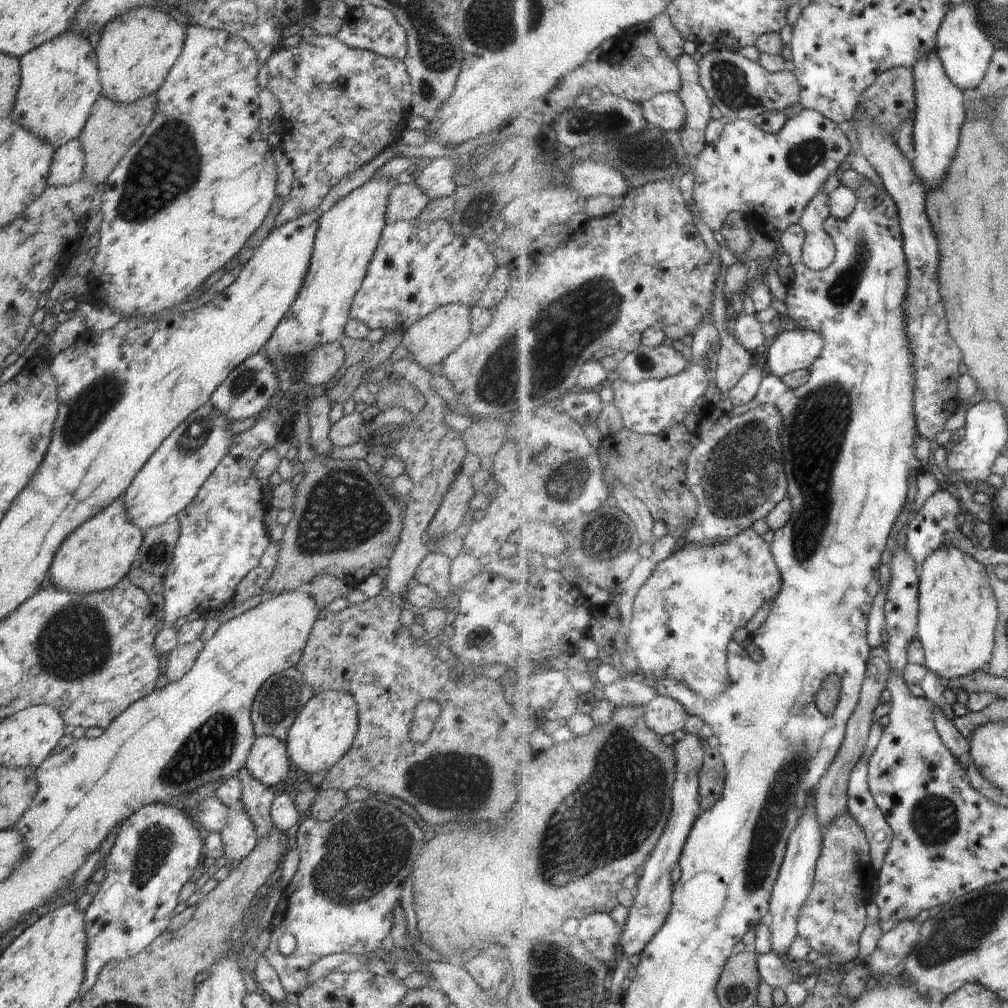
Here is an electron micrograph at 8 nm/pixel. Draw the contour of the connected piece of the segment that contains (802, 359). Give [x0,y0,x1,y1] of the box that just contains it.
[768,327,827,377]

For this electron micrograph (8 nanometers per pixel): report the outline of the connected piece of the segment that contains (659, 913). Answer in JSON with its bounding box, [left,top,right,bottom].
[621,733,707,956]

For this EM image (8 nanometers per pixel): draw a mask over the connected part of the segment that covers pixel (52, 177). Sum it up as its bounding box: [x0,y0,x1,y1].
[47,139,85,187]

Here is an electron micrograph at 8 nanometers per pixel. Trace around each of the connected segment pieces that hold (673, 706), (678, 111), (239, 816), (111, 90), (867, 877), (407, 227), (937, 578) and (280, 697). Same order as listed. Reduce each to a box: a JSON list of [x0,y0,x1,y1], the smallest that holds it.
[[646,694,690,736],[642,92,689,133],[221,806,259,865],[95,7,186,105],[799,812,879,967],[349,217,496,333],[919,545,999,682],[251,667,315,742]]

